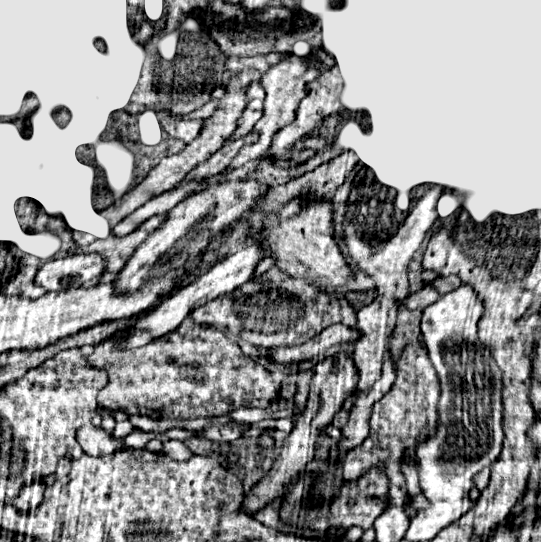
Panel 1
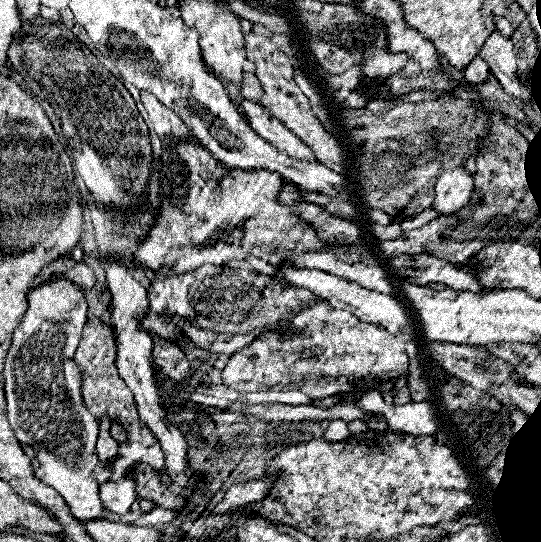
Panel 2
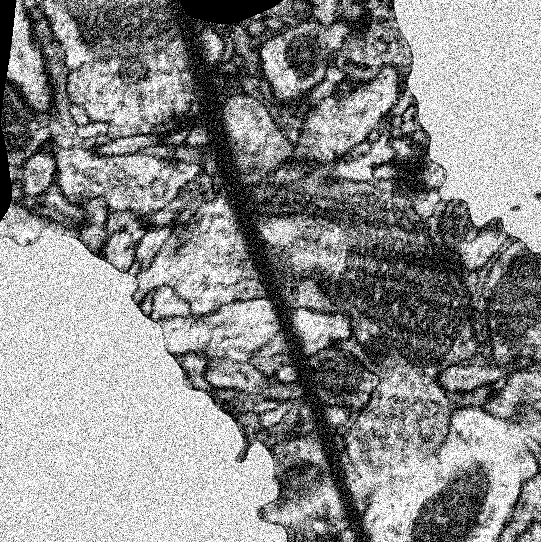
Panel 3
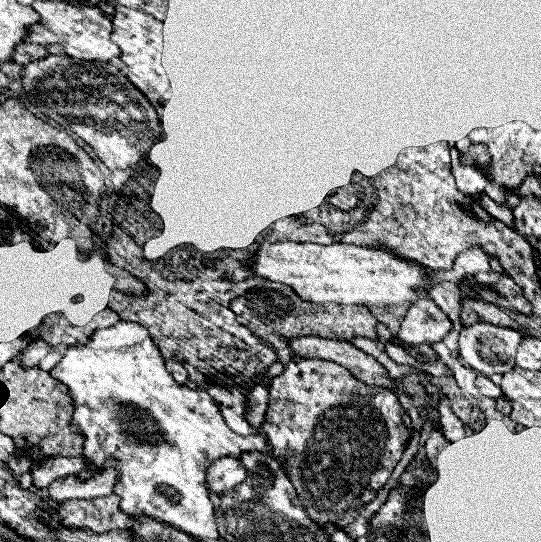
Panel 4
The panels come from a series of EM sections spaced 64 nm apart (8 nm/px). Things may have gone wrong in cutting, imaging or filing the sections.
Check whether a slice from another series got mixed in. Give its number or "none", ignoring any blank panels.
none

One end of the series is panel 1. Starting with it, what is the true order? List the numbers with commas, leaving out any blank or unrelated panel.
1, 2, 3, 4

